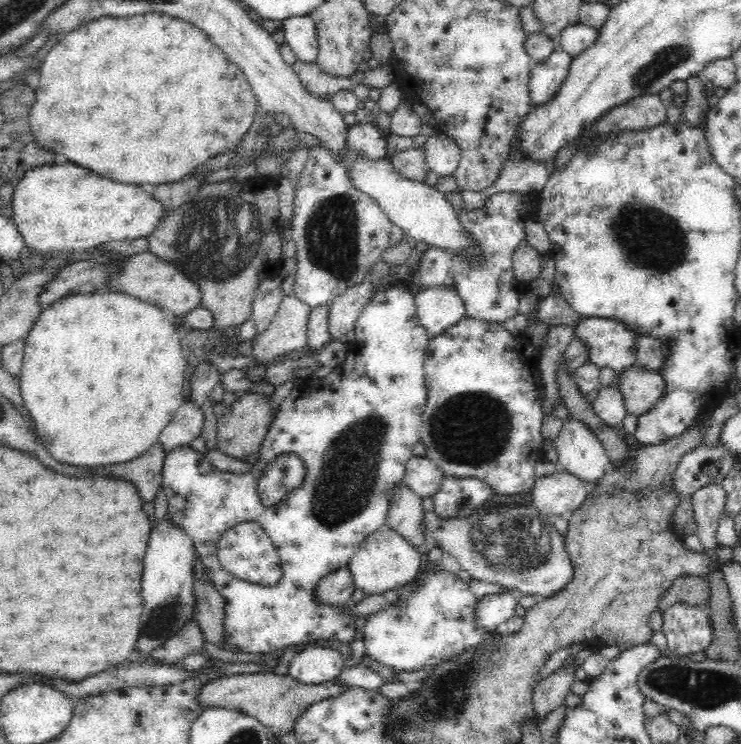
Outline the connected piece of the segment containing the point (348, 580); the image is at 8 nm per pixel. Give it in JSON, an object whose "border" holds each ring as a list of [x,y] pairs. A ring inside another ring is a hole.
{"border":[[[346,566],[326,574],[314,587],[313,597],[318,604],[340,608],[350,602],[355,586]]]}

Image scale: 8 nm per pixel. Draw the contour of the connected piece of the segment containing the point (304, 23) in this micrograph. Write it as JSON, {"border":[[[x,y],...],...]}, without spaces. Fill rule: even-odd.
{"border":[[[309,16],[291,17],[282,24],[283,38],[292,48],[297,60],[316,63],[318,37],[315,23]]]}

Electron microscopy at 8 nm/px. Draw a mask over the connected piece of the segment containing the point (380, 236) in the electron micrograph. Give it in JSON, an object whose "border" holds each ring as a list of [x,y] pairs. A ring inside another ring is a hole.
{"border":[[[324,146],[311,147],[308,151],[293,194],[292,219],[288,222],[296,245],[293,291],[295,297],[314,312],[316,308],[330,304],[336,297],[348,292],[349,288],[362,284],[367,279],[372,266],[381,260],[383,251],[390,246],[393,223],[372,196],[354,185],[352,177],[348,175],[348,167],[344,165],[344,155],[336,155]]]}

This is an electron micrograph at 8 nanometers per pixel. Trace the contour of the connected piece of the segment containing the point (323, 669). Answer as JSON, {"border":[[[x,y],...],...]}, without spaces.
{"border":[[[308,647],[295,654],[288,674],[308,686],[324,684],[338,679],[345,668],[344,661],[342,653],[330,647]]]}

